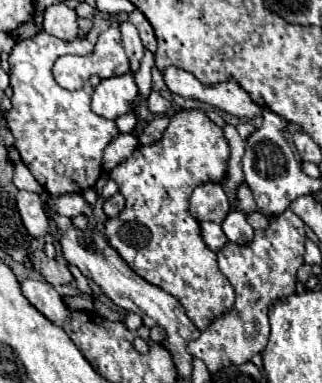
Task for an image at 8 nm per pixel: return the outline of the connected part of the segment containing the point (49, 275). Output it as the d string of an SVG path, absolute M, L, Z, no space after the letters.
M35 251L31 255L31 263L33 263L35 271L39 271L53 287L69 285L73 281L73 275L69 273L67 265L63 261L59 261L59 259L49 259L43 251Z

